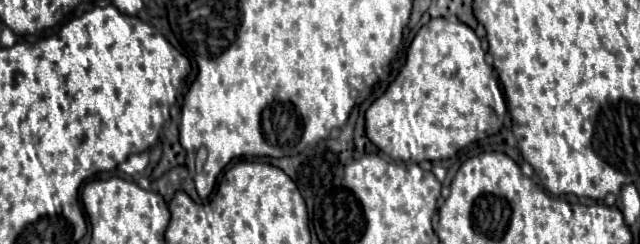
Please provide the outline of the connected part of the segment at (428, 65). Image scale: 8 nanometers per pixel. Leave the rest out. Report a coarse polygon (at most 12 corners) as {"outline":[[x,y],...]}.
{"outline":[[430,19],[366,109],[394,161],[436,161],[503,127],[464,23]]}

